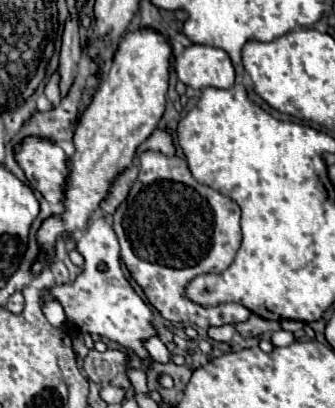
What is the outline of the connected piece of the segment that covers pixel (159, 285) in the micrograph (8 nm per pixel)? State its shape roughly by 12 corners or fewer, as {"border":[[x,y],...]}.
{"border":[[141,153],[113,213],[121,259],[151,305],[203,329],[245,321],[203,309],[187,281],[241,245],[239,205],[183,157]]}

